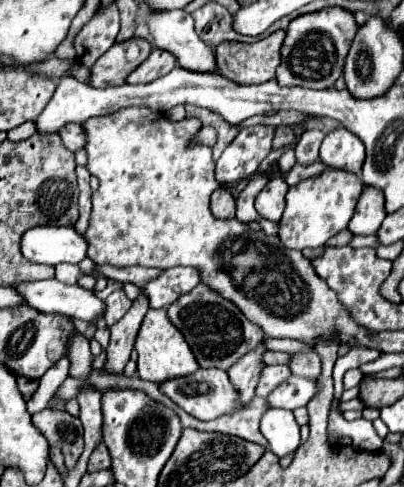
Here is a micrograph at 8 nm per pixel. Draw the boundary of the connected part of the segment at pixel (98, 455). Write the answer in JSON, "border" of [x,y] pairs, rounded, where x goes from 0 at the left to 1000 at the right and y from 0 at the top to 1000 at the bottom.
{"border":[[[248,910],[233,930],[223,934],[223,947],[218,947],[218,967],[248,967],[248,963],[272,963],[272,930],[262,922],[257,910]]]}

